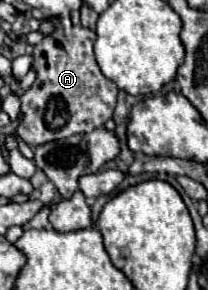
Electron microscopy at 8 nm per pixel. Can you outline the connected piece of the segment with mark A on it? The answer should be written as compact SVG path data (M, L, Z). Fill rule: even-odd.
M72 25L70 29L56 27L50 37L44 37L34 47L34 65L36 81L20 97L24 119L18 125L16 133L30 147L44 145L54 141L58 133L56 121L68 121L68 137L76 133L88 133L96 127L102 127L114 111L116 97L114 81L106 79L94 59L94 41L96 33L82 25Z

